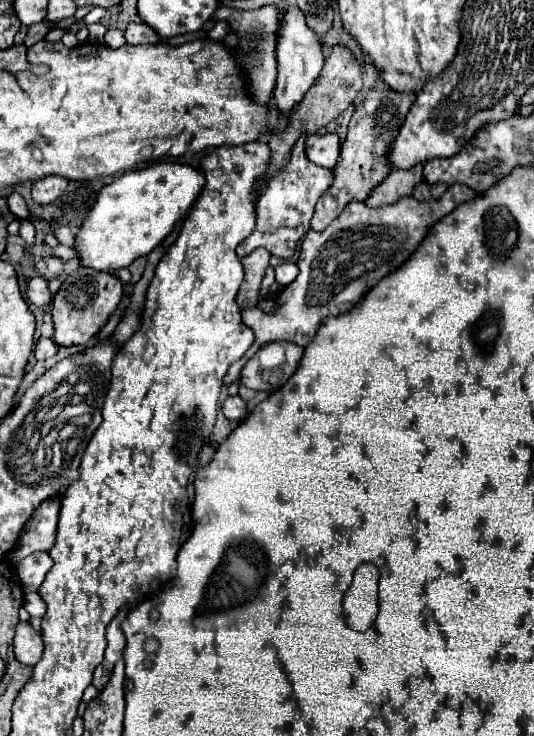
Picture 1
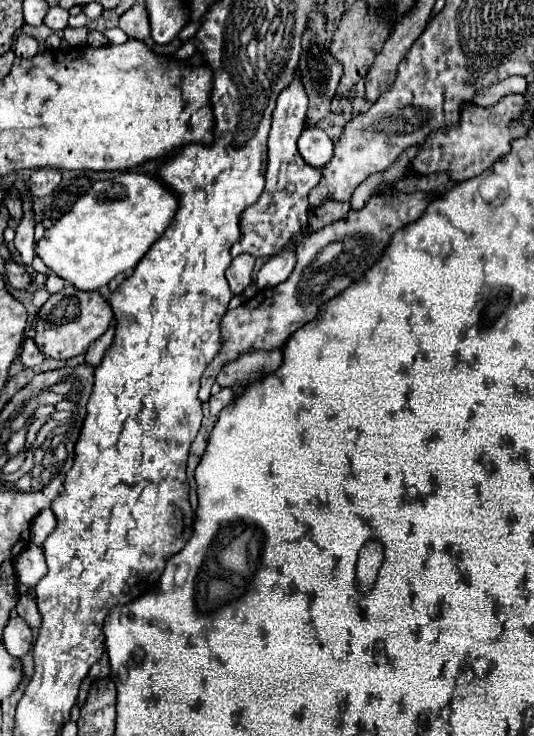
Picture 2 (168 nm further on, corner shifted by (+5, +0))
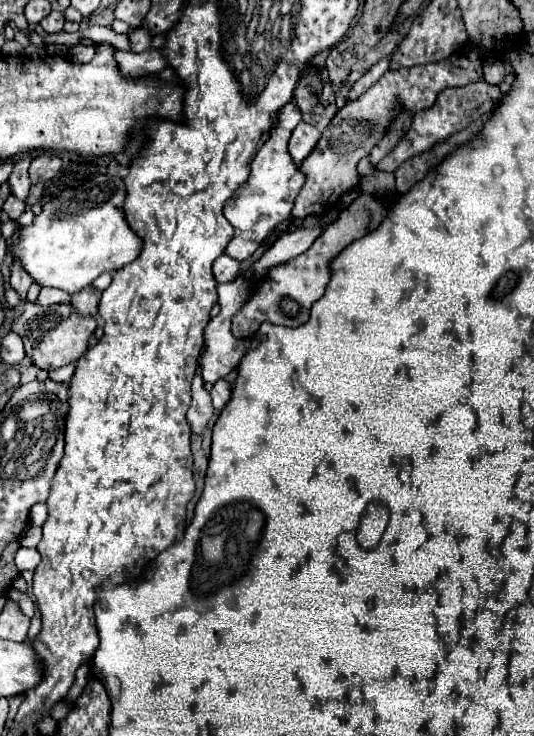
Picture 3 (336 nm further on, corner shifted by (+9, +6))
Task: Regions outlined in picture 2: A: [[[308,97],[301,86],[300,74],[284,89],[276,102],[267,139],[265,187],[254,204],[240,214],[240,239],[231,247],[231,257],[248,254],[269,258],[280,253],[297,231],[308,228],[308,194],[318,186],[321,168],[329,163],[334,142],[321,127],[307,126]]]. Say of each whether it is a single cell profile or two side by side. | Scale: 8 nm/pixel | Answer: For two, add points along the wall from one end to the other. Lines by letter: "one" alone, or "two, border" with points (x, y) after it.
A: two, border (307, 127), (297, 138), (297, 152), (310, 166), (320, 169)

